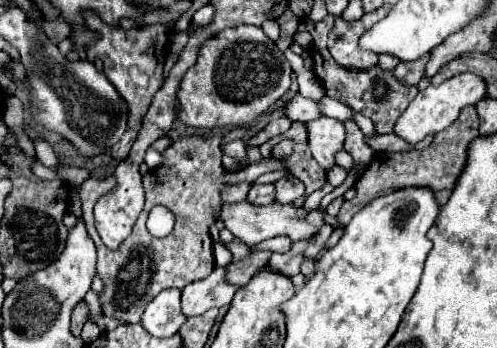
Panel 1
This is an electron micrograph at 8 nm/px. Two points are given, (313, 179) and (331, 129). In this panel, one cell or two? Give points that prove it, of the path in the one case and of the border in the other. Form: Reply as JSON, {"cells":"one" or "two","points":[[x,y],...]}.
{"cells":"two","points":[[307,123],[307,143],[309,143],[311,155],[316,159],[316,162],[318,162],[318,164],[324,170],[327,171]]}

